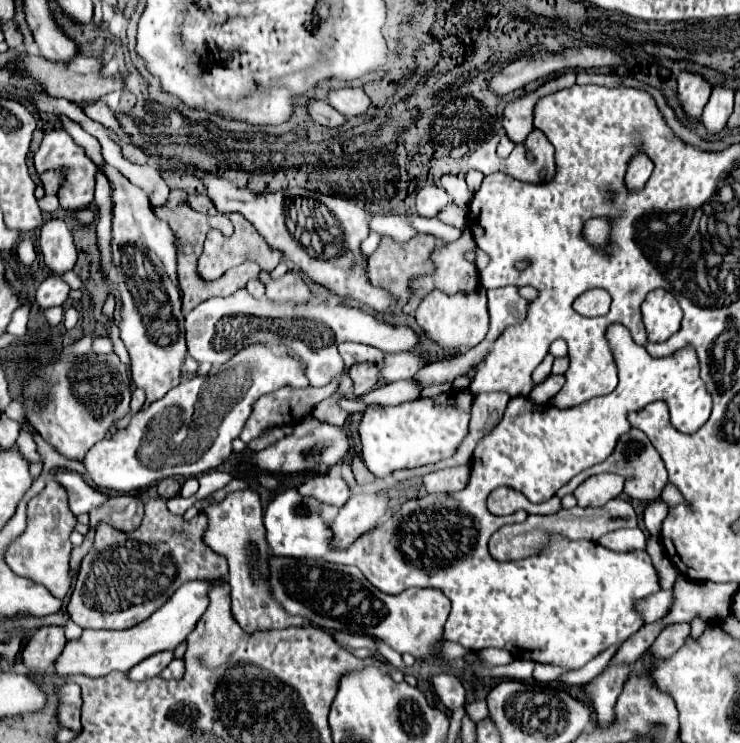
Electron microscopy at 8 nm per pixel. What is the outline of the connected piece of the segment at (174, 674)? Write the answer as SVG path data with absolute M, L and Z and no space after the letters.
M171 660L169 666L159 676L161 678L181 678L183 676L183 660Z

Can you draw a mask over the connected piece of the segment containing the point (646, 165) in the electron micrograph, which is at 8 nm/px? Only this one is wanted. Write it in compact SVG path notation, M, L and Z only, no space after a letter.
M643 154L635 156L635 158L631 160L629 170L627 170L627 176L625 176L625 186L627 186L627 190L631 190L631 192L641 190L641 188L645 186L645 182L649 180L651 172L653 172L653 162L649 162L649 158L643 156Z

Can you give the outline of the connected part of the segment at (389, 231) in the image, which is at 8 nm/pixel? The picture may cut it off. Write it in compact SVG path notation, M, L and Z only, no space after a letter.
M373 216L369 226L373 232L391 236L395 242L407 242L407 238L417 234L407 216Z

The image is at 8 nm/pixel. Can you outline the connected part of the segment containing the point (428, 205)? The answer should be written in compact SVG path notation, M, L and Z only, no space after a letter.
M425 186L417 194L417 212L425 218L435 218L449 204L449 196L439 186Z

